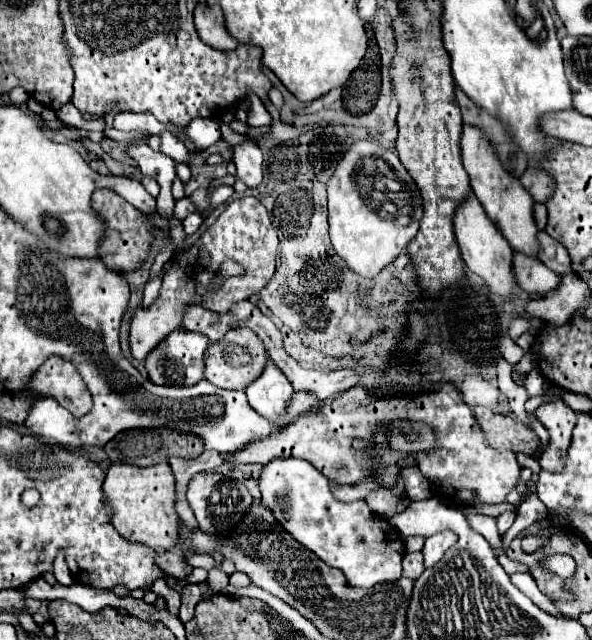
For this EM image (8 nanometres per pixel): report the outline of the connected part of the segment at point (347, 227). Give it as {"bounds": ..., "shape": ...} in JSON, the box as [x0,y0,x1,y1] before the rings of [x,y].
{"bounds":[327,141,421,277],"shape":[[[357,141],[351,145],[347,155],[339,161],[331,181],[327,183],[329,193],[329,237],[337,255],[347,263],[351,271],[361,277],[375,277],[381,269],[385,269],[395,257],[407,247],[407,243],[417,235],[419,219],[421,219],[421,199],[417,187],[409,179],[407,171],[397,165],[391,167],[403,185],[403,189],[395,195],[389,195],[389,215],[377,213],[365,205],[361,193],[357,193],[357,183],[353,179],[359,161],[367,157],[379,157],[379,145],[371,141]]]}

